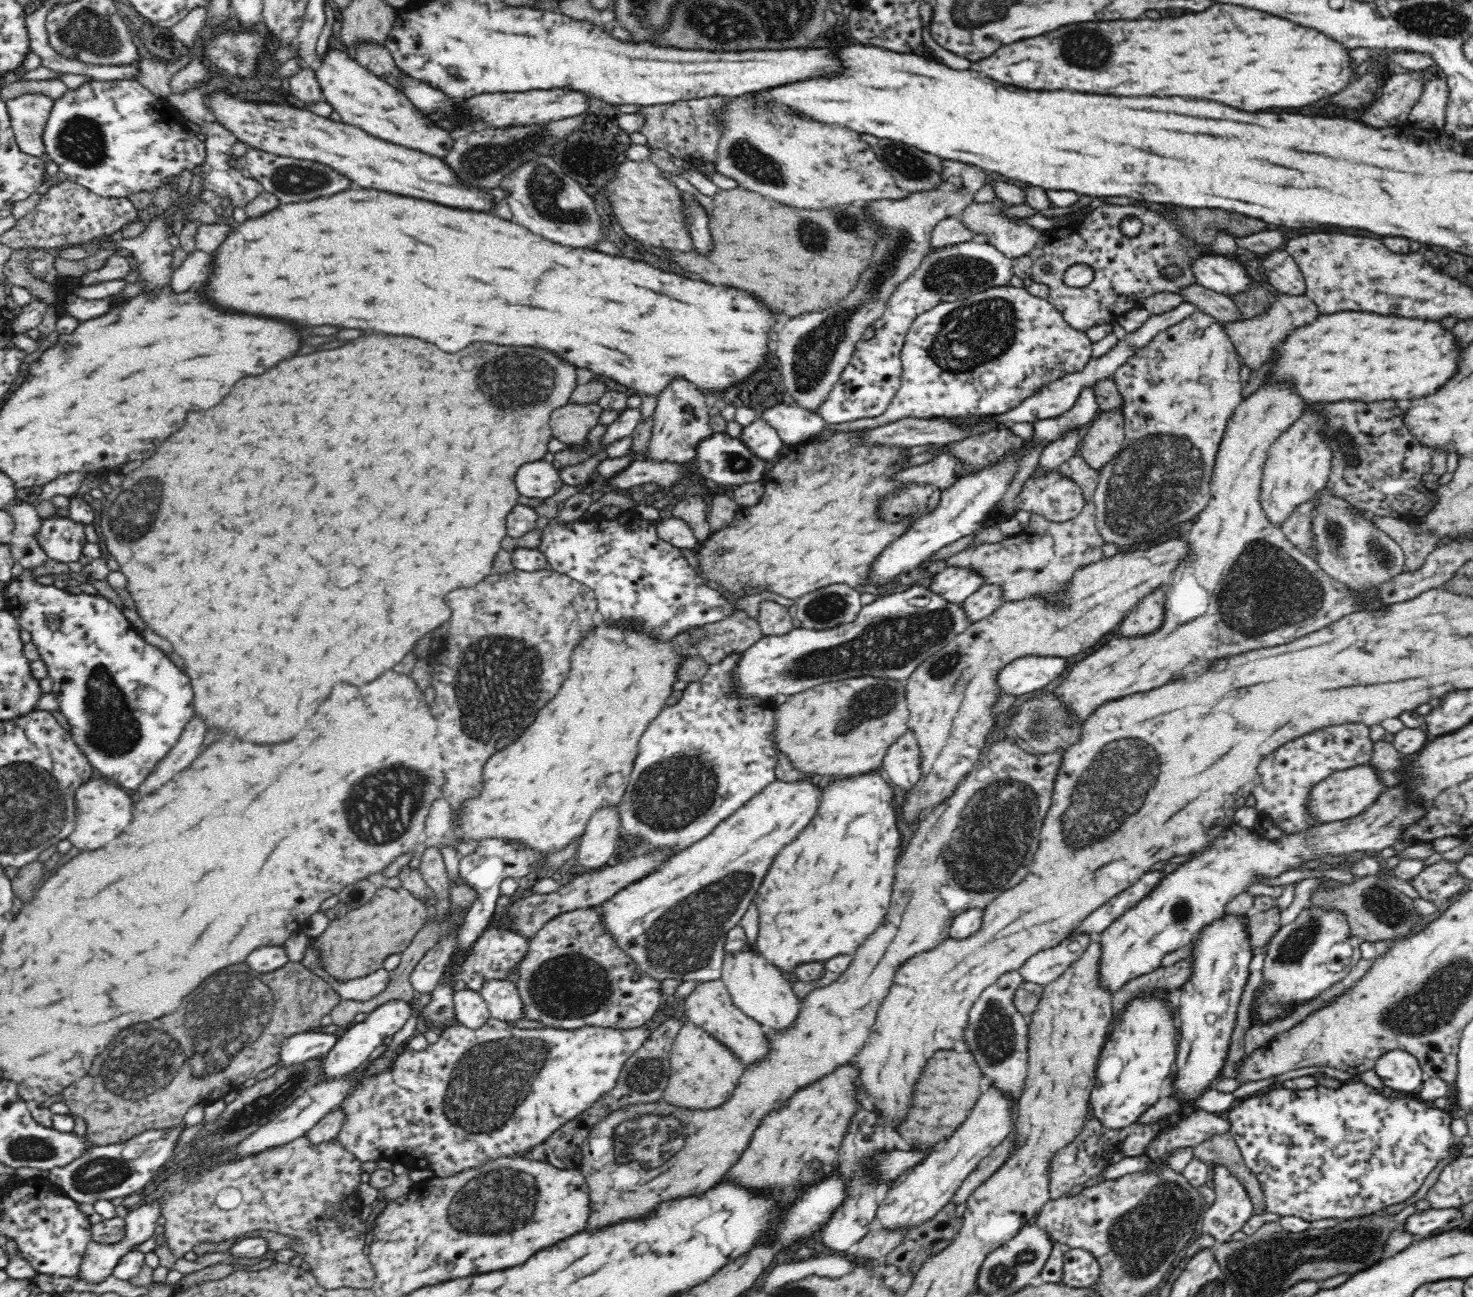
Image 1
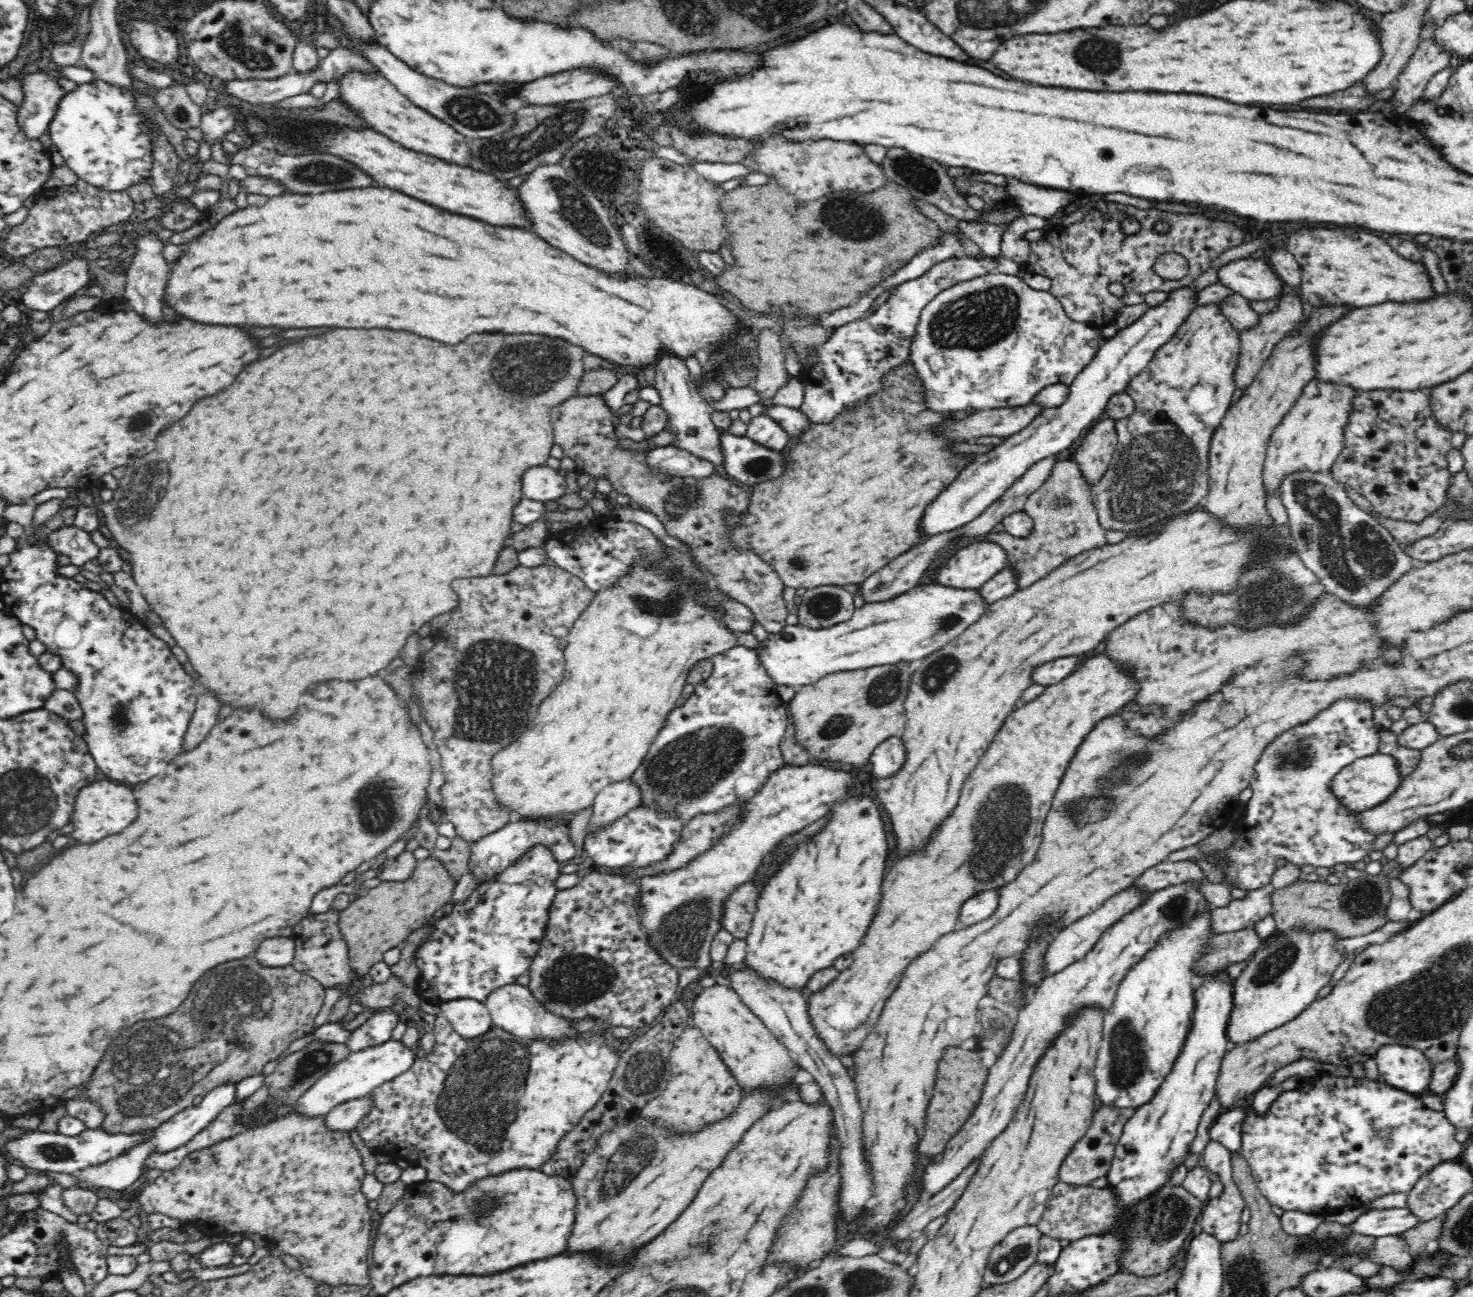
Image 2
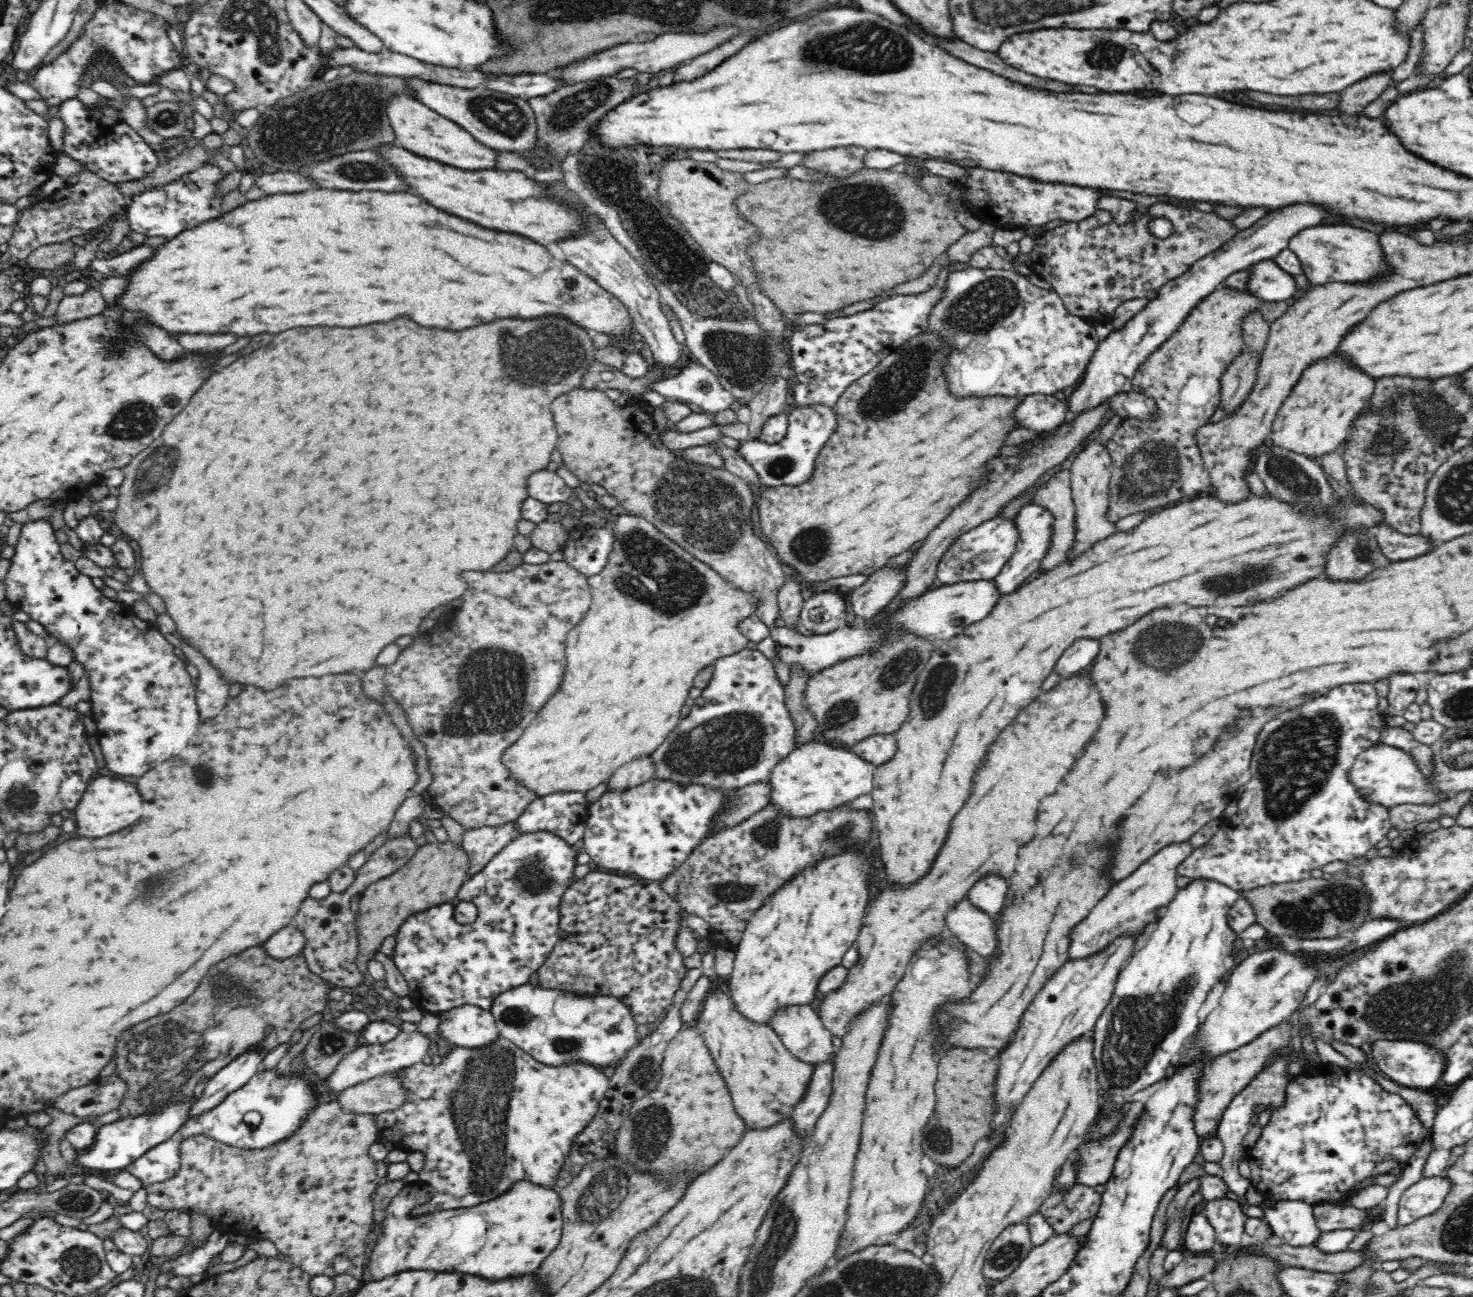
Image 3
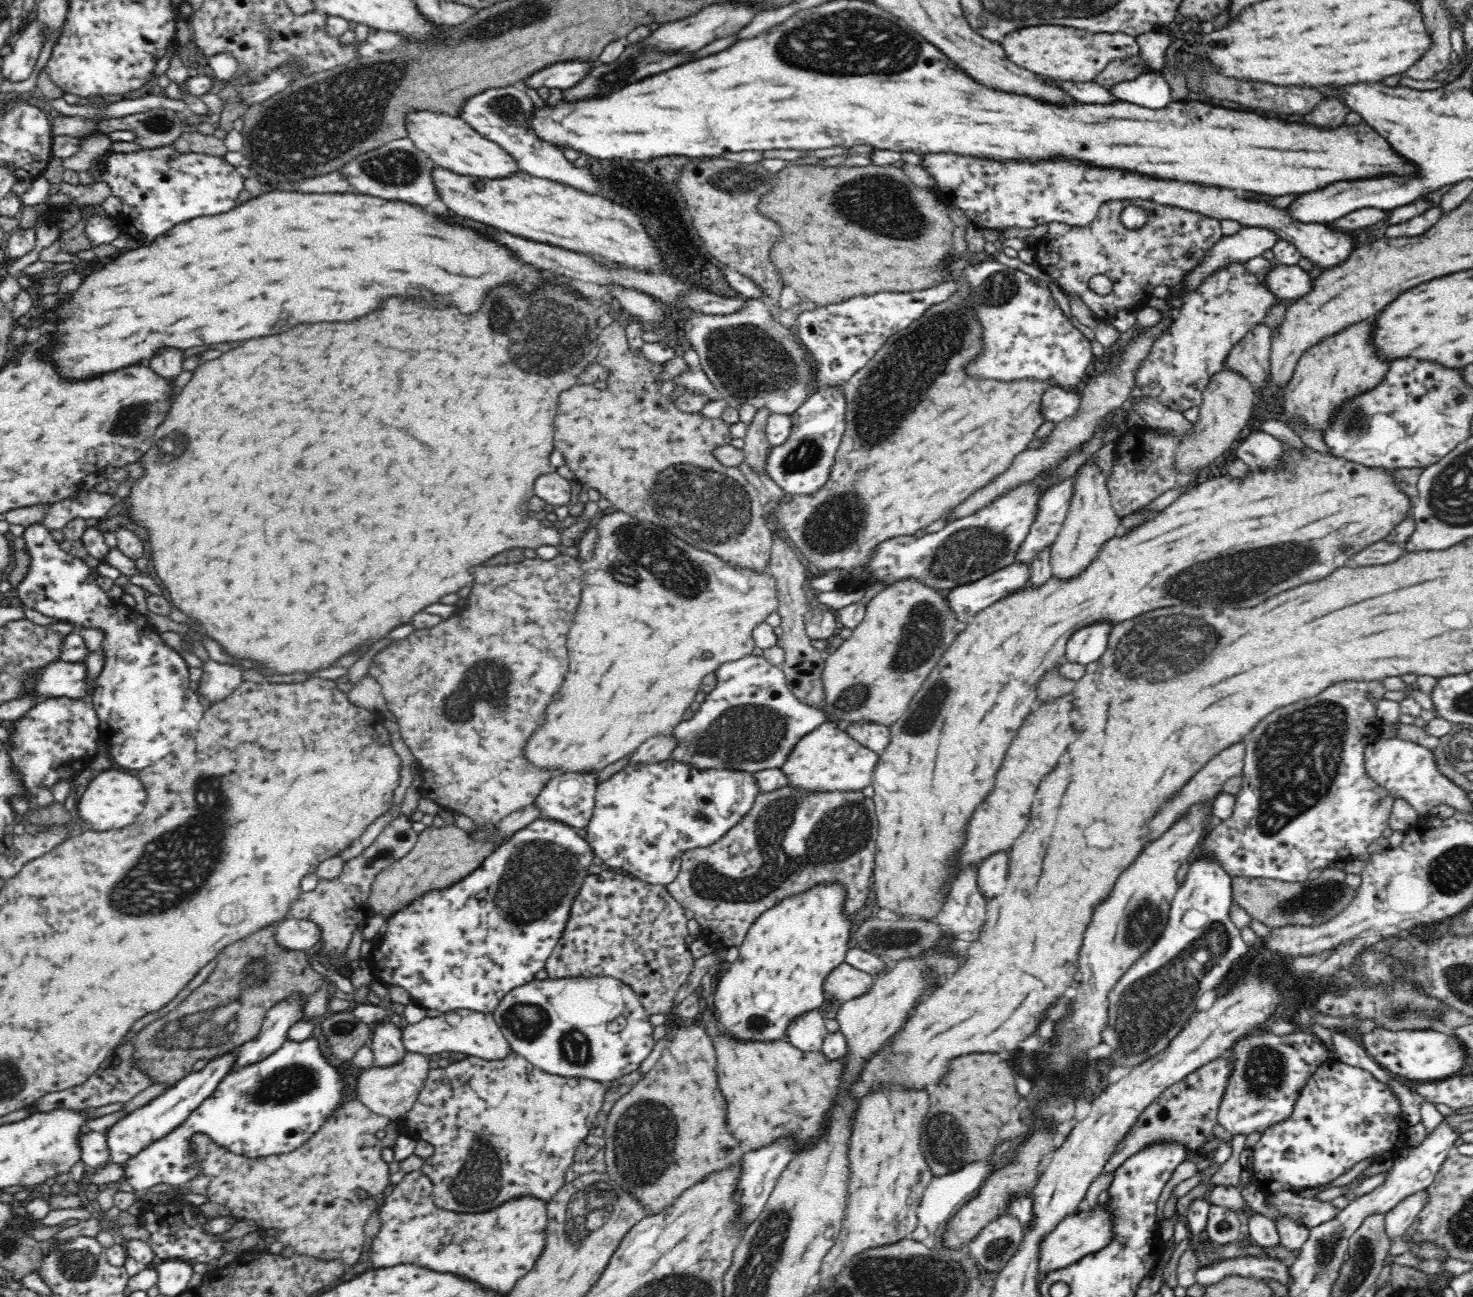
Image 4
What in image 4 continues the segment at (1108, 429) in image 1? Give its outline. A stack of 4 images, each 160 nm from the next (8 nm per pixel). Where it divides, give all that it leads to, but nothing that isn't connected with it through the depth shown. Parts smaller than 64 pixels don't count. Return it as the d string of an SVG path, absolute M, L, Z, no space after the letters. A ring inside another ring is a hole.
M1094 460L1080 466L1073 478L1072 498L1070 498L1067 516L1054 544L1050 548L1050 566L1053 576L1056 578L1074 578L1080 572L1084 572L1084 568L1088 568L1092 564L1092 560L1096 558L1096 554L1098 554L1103 544L1118 534L1118 526L1121 525L1121 518L1116 515L1111 503L1107 475L1104 474L1104 471L1098 467Z

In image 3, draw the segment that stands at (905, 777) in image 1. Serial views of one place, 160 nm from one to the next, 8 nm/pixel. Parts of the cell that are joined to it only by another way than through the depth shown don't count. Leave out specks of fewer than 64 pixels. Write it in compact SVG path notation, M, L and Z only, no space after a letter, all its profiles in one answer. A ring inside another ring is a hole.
M893 734L874 735L850 748L861 759L875 767L888 762L897 751L897 740Z

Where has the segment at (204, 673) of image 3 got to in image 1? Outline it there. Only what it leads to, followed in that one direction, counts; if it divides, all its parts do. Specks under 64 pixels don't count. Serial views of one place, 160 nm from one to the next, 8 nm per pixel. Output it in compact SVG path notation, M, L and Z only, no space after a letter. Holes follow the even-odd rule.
M198 716L192 718L184 727L178 742L174 744L170 752L162 760L156 762L154 770L148 774L148 780L142 788L138 788L138 796L146 796L148 792L156 792L156 788L164 786L168 780L174 778L174 774L186 770L200 754L200 746L206 736L206 724Z

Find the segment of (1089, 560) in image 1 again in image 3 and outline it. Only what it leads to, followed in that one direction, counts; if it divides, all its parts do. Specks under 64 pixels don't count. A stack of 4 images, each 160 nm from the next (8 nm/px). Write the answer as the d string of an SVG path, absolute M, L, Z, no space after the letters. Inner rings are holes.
M1063 469L1054 473L1048 481L1040 485L1036 492L1032 494L1030 503L1048 509L1053 517L1050 548L1048 548L1048 552L1044 554L1044 558L1040 560L1038 568L1038 572L1044 574L1056 568L1062 561L1068 560L1069 554L1075 545L1076 513L1074 499L1072 498L1070 471L1068 469Z

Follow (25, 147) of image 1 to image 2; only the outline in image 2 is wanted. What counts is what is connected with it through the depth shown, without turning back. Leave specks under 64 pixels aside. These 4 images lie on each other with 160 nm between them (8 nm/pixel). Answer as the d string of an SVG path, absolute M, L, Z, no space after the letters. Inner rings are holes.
M46 72L26 75L22 88L22 102L16 104L16 121L28 139L38 141L48 132L66 91L58 85L56 77Z

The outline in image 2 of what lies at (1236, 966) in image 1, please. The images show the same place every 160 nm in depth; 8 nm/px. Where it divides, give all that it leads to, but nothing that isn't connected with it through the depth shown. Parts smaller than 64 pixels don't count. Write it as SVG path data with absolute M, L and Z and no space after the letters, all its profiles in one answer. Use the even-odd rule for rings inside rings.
M1227 969L1212 972L1208 979L1196 983L1195 1010L1182 1051L1152 1100L1137 1108L1124 1125L1107 1172L1107 1184L1117 1190L1123 1206L1136 1204L1156 1192L1166 1184L1166 1174L1170 1174L1189 1155L1188 1147L1196 1138L1200 1118L1214 1098L1222 1059L1231 1048L1227 1028L1234 1010L1235 979L1229 976Z

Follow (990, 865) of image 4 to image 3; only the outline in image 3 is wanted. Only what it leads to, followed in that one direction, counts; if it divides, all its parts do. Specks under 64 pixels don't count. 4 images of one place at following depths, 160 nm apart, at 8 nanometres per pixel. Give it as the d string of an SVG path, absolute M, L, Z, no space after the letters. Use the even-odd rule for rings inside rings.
M986 876L972 886L967 893L966 900L985 914L996 916L1003 909L1002 906L1004 906L1006 894L1008 894L1006 882L1004 878L998 876Z

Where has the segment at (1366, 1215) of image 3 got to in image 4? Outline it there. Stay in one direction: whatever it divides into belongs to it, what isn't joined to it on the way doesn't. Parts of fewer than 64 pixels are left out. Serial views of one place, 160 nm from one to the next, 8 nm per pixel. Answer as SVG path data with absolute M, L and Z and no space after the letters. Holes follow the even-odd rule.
M1290 1191L1277 1192L1275 1195L1266 1196L1266 1198L1274 1212L1279 1211L1281 1214L1287 1214L1310 1229L1339 1215L1339 1209L1330 1202L1317 1198L1302 1198Z

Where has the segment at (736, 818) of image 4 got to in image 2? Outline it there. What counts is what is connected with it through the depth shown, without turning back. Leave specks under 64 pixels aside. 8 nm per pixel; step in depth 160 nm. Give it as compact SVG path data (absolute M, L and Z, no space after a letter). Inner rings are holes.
M636 807L613 822L605 831L585 838L584 850L594 860L599 869L621 869L646 867L666 858L672 852L674 842L678 842L682 832L682 821L662 811L652 811L646 807Z

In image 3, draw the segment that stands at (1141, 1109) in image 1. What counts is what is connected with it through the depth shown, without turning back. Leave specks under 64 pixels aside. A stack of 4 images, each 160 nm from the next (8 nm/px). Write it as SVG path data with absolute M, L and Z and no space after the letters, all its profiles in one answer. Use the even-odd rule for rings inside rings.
M1193 880L1190 886L1179 890L1176 897L1170 902L1163 915L1158 918L1153 926L1152 932L1144 940L1143 944L1139 946L1136 952L1131 956L1130 960L1126 962L1125 966L1119 972L1117 981L1115 982L1115 989L1113 992L1112 1000L1108 1007L1104 1010L1102 1016L1098 1018L1095 1024L1094 1035L1095 1045L1093 1050L1093 1057L1097 1066L1097 1079L1102 1090L1106 1090L1110 1094L1110 1098L1122 1102L1130 1101L1130 1098L1137 1092L1142 1092L1146 1088L1150 1088L1156 1082L1160 1082L1162 1079L1172 1076L1178 1068L1180 1057L1185 1053L1185 1044L1188 1042L1194 1034L1196 1034L1200 1026L1200 1018L1198 1018L1198 1012L1204 1004L1208 992L1216 982L1216 978L1220 978L1226 974L1226 958L1230 956L1232 948L1235 944L1237 934L1234 933L1228 927L1227 915L1229 909L1239 900L1240 893L1236 890L1232 890L1230 887L1224 884L1219 884L1214 880Z

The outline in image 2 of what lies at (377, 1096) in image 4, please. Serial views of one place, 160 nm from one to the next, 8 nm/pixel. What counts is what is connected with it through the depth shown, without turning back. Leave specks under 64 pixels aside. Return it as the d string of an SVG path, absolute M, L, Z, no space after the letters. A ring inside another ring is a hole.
M360 1097L339 1104L336 1108L327 1112L324 1123L330 1131L350 1131L366 1116L366 1112L372 1108L370 1097Z

